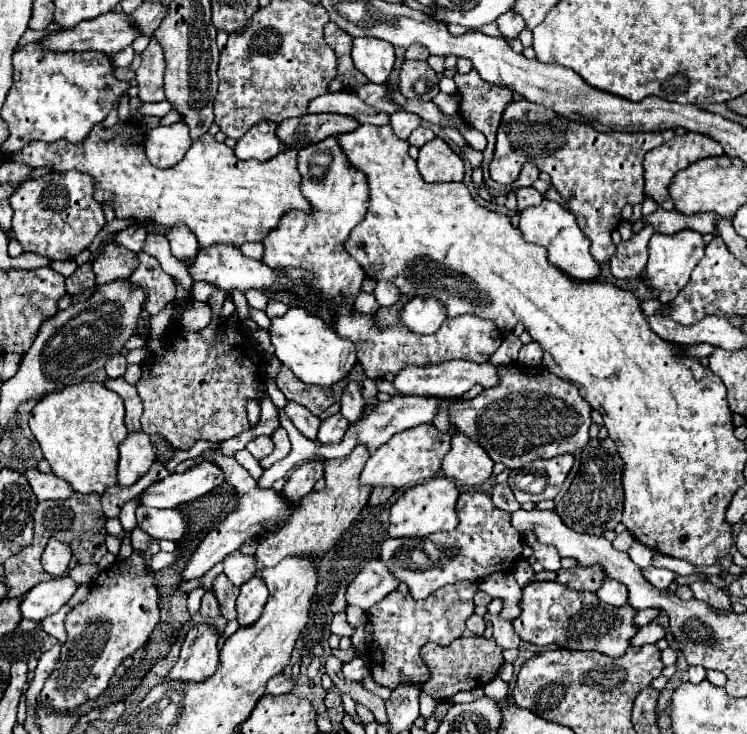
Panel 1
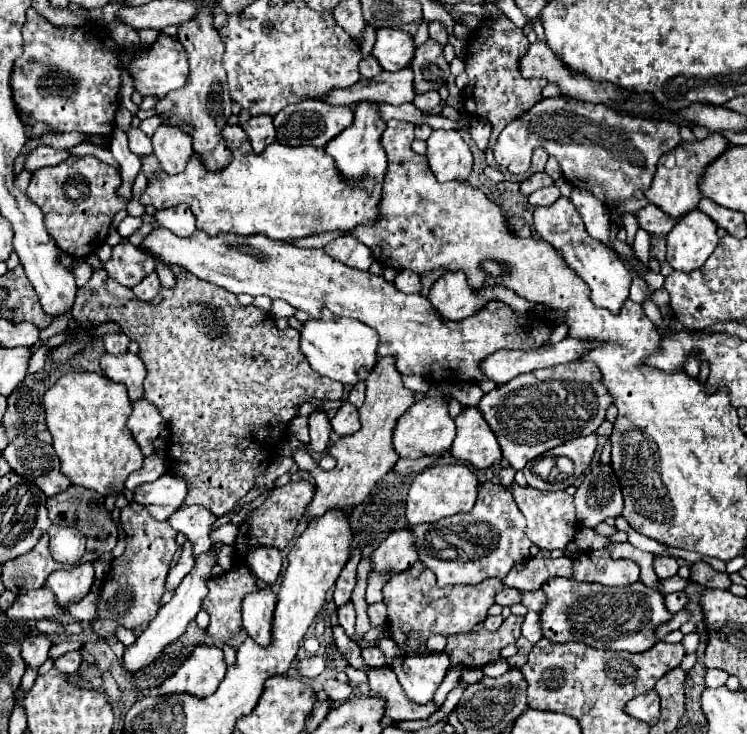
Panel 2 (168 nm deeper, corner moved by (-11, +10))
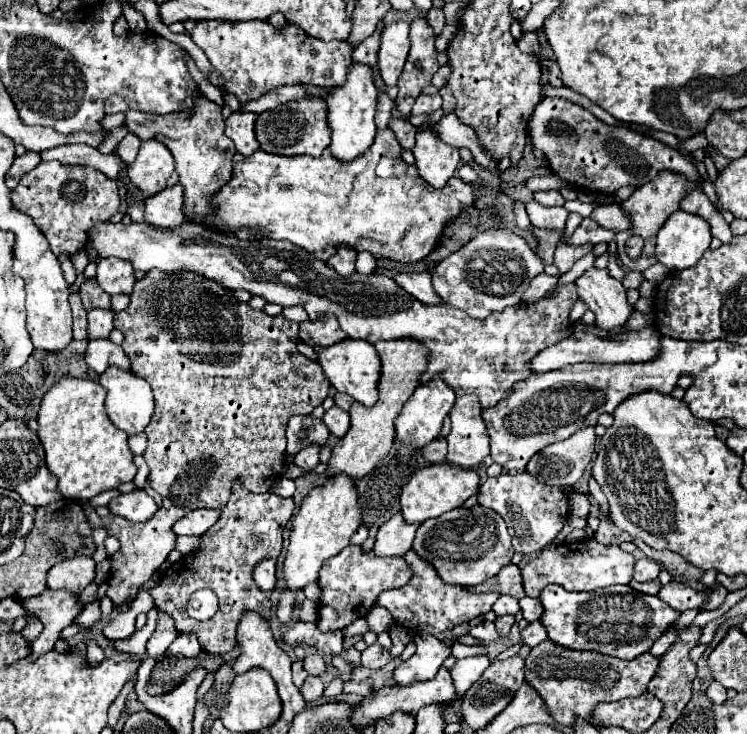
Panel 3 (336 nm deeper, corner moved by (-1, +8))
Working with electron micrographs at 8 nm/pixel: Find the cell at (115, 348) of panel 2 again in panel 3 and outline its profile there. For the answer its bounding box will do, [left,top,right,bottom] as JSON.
[88,308,114,338]

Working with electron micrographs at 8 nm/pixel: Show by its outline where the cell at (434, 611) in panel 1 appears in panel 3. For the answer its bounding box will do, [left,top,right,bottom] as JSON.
[376,550,498,634]

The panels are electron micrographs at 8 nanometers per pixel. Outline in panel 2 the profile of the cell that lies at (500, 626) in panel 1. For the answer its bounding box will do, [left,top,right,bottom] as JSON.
[522,612,542,644]

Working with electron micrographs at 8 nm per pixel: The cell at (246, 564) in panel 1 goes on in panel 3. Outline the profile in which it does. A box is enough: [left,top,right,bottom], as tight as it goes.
[254,560,276,592]

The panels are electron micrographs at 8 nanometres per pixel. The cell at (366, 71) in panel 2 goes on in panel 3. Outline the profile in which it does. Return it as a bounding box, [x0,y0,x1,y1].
[354,30,382,66]

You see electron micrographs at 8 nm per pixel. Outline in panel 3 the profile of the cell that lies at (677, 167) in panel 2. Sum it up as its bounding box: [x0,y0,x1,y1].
[620,172,696,244]

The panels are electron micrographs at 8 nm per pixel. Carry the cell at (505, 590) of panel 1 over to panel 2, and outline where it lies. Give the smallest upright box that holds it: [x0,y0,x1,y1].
[520,590,546,612]

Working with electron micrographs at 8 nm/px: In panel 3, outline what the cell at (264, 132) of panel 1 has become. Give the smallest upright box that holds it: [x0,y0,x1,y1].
[226,112,258,156]

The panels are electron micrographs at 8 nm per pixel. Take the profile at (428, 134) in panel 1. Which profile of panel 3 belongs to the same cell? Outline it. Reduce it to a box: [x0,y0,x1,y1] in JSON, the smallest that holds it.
[388,116,416,150]

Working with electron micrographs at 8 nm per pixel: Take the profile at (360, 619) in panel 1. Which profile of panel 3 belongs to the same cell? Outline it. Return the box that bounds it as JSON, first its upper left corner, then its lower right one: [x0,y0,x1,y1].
[300,600,318,622]

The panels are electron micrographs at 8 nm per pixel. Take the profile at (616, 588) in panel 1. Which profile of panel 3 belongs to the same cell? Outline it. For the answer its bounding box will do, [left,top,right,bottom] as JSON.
[522,538,634,598]

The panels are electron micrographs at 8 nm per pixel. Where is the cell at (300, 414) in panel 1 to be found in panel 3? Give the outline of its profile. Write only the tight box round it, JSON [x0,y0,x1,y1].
[294,444,320,472]

